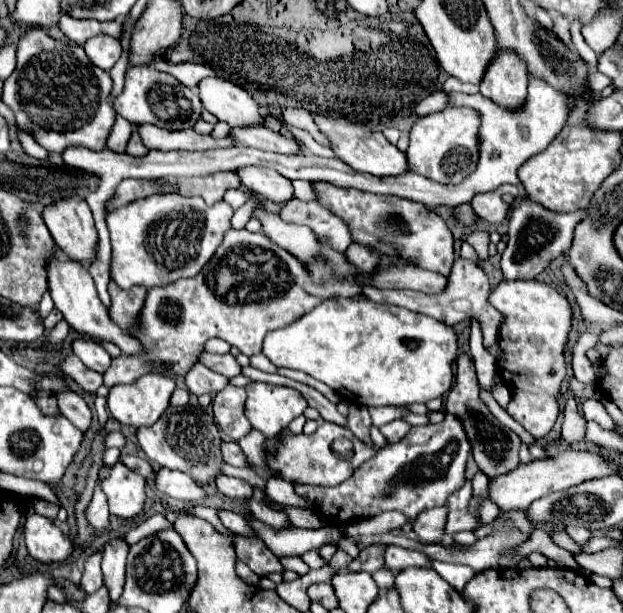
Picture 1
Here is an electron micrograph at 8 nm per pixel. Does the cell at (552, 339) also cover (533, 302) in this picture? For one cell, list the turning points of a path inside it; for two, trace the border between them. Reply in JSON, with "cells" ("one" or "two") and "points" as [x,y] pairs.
{"cells":"one","points":[[539,323]]}

